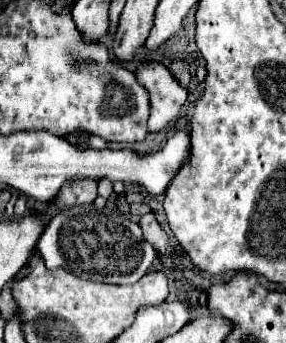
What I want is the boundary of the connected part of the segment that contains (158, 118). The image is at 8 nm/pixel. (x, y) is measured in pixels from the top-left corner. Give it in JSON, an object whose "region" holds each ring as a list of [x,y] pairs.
{"region":[[[143,63],[135,75],[151,95],[149,131],[155,133],[165,129],[165,125],[177,117],[179,109],[187,101],[185,87],[181,87],[169,69],[161,63]]]}

